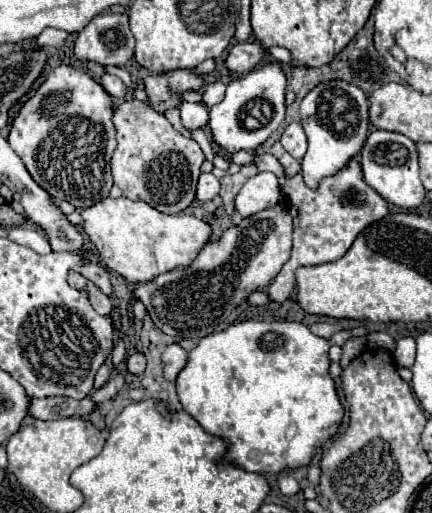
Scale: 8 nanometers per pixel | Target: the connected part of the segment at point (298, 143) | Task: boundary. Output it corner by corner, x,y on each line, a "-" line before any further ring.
292,122
292,124
284,130
280,142
282,142
284,150
286,150
290,156
294,156
296,160
300,160
300,158
306,154
308,140
306,140
304,128
302,128
298,122

